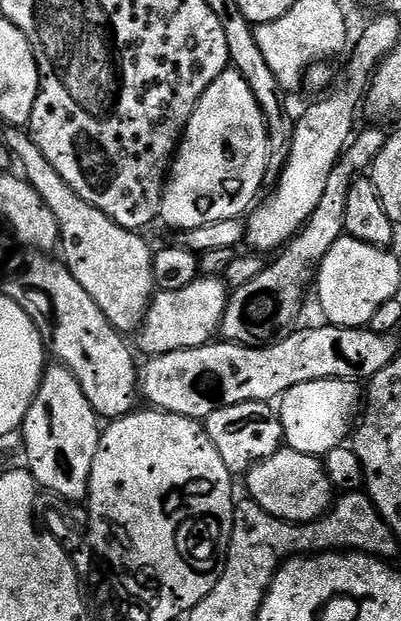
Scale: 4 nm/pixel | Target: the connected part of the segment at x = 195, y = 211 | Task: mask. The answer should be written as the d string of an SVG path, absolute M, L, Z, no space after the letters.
M235 69L223 71L214 85L202 93L200 104L194 109L184 136L180 139L180 146L176 149L164 184L160 219L166 226L177 227L180 233L187 233L202 225L214 225L214 221L241 218L257 202L256 194L259 193L264 178L269 178L269 175L268 126L256 94L250 85L246 85L246 77L242 77L242 73Z

